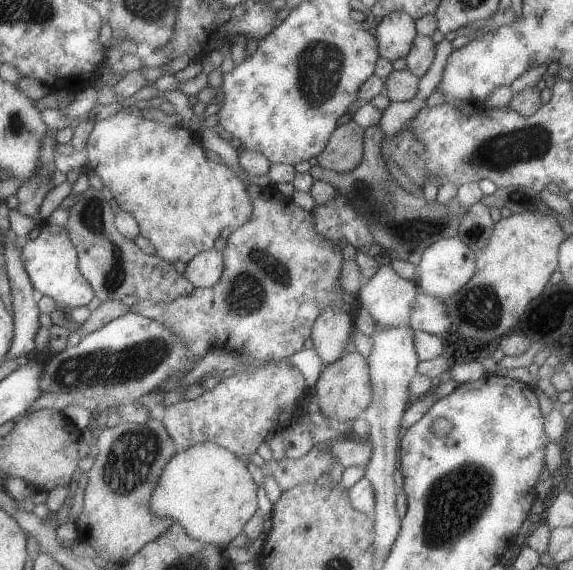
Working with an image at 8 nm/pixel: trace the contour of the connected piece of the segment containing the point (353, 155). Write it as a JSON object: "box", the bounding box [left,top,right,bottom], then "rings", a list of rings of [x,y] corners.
{"box":[317,119,364,173],"rings":[[[354,119],[337,126],[324,150],[317,156],[322,168],[347,173],[354,170],[364,156],[363,129]]]}

